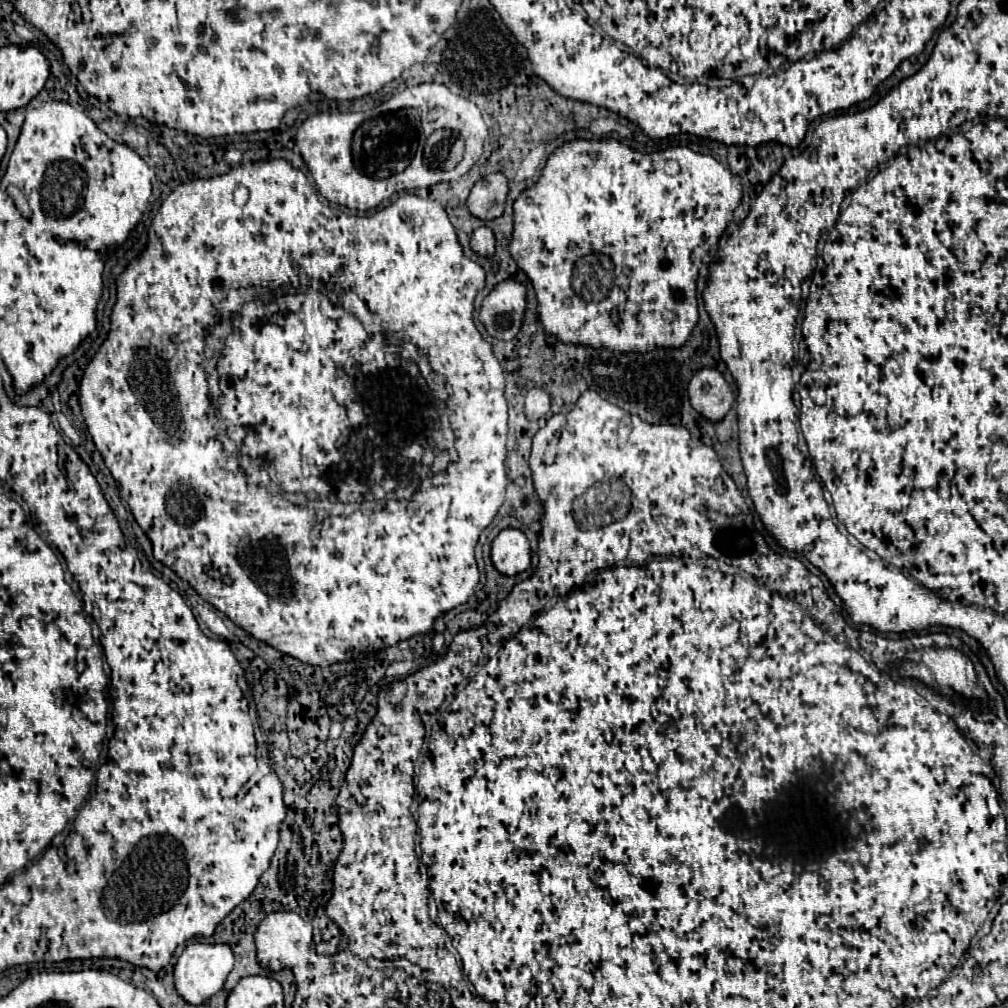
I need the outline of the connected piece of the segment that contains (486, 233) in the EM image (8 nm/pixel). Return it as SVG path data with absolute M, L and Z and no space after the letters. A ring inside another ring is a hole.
M480 227L474 231L472 239L470 239L470 247L474 253L482 255L482 257L490 257L494 255L494 247L496 247L496 239L494 239L494 233L492 229L488 227Z

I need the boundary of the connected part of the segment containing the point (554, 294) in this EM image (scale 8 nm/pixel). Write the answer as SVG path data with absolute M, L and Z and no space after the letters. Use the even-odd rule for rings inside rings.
M572 141L564 147L556 149L548 161L546 167L530 189L526 189L514 203L514 233L510 243L510 253L518 267L530 277L536 295L538 295L538 311L540 311L540 323L546 333L556 335L560 341L566 343L580 343L590 347L608 347L612 351L642 351L642 349L654 349L654 347L680 347L690 337L692 327L698 321L698 301L696 301L696 277L700 267L704 265L704 259L708 253L718 245L720 235L728 227L728 221L732 221L734 209L740 201L740 189L742 183L730 173L728 165L718 163L710 155L694 153L688 147L670 147L652 155L642 155L632 151L630 147L618 143L618 141ZM662 311L674 311L676 319L672 323L664 323Z

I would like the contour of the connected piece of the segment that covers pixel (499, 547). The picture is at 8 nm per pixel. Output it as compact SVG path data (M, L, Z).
M502 529L492 543L492 563L502 575L516 575L530 567L530 543L520 529Z

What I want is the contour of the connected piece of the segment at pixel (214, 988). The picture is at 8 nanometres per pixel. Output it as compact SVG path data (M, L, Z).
M190 943L178 957L178 963L174 967L174 985L178 995L184 997L184 1001L190 1005L204 1005L206 1001L210 1001L210 997L214 997L222 989L228 973L232 971L232 965L234 955L228 945Z

